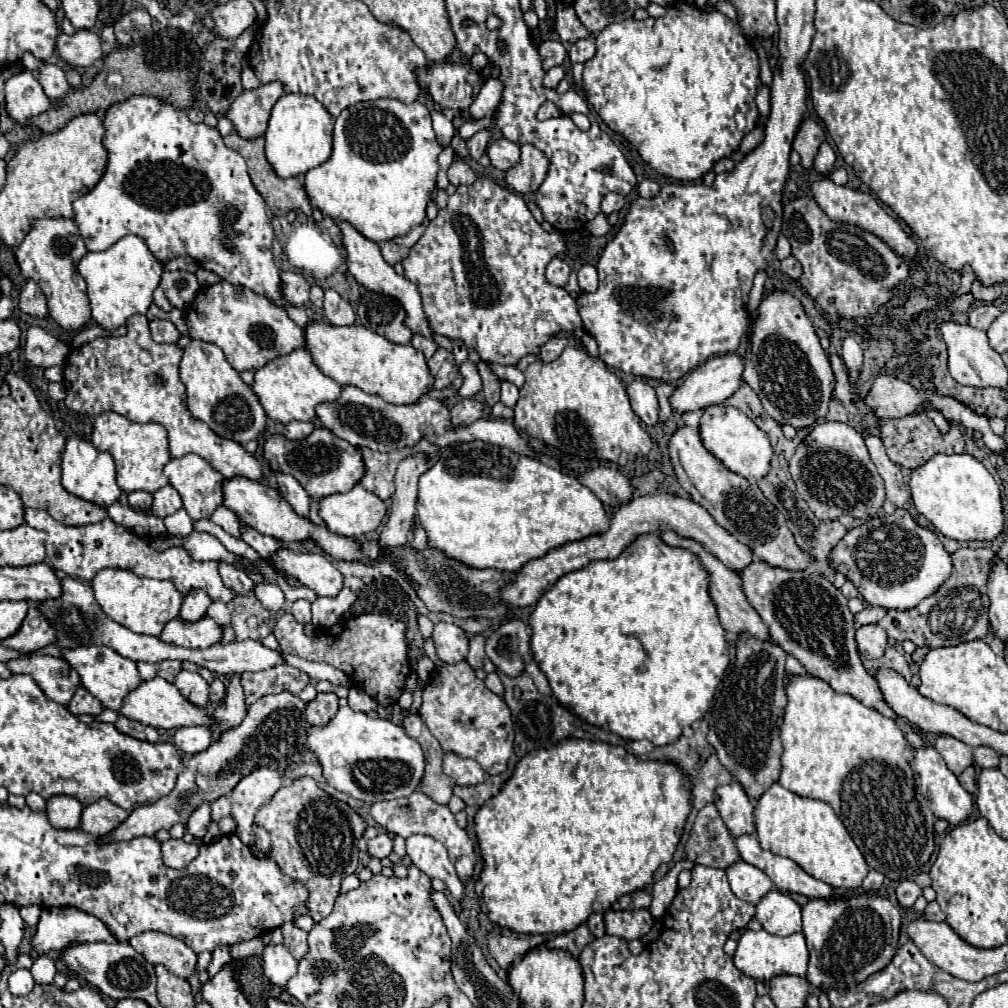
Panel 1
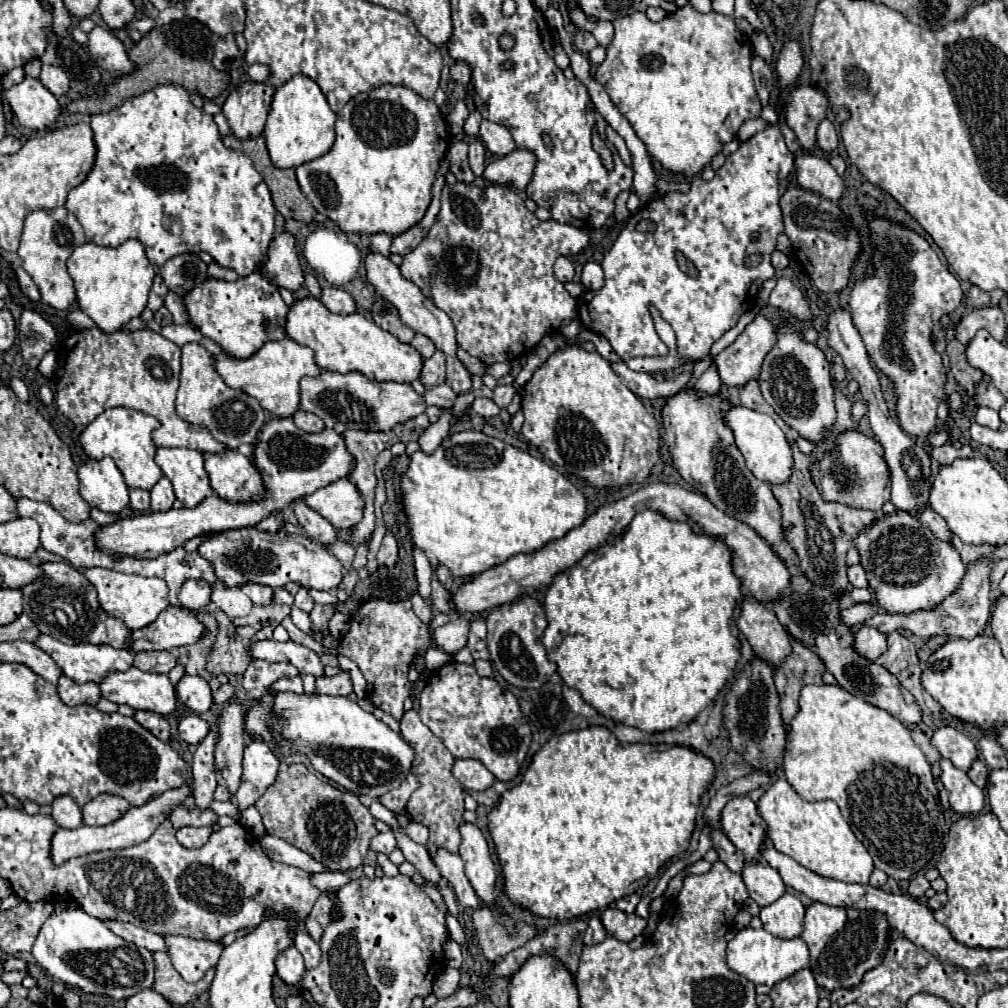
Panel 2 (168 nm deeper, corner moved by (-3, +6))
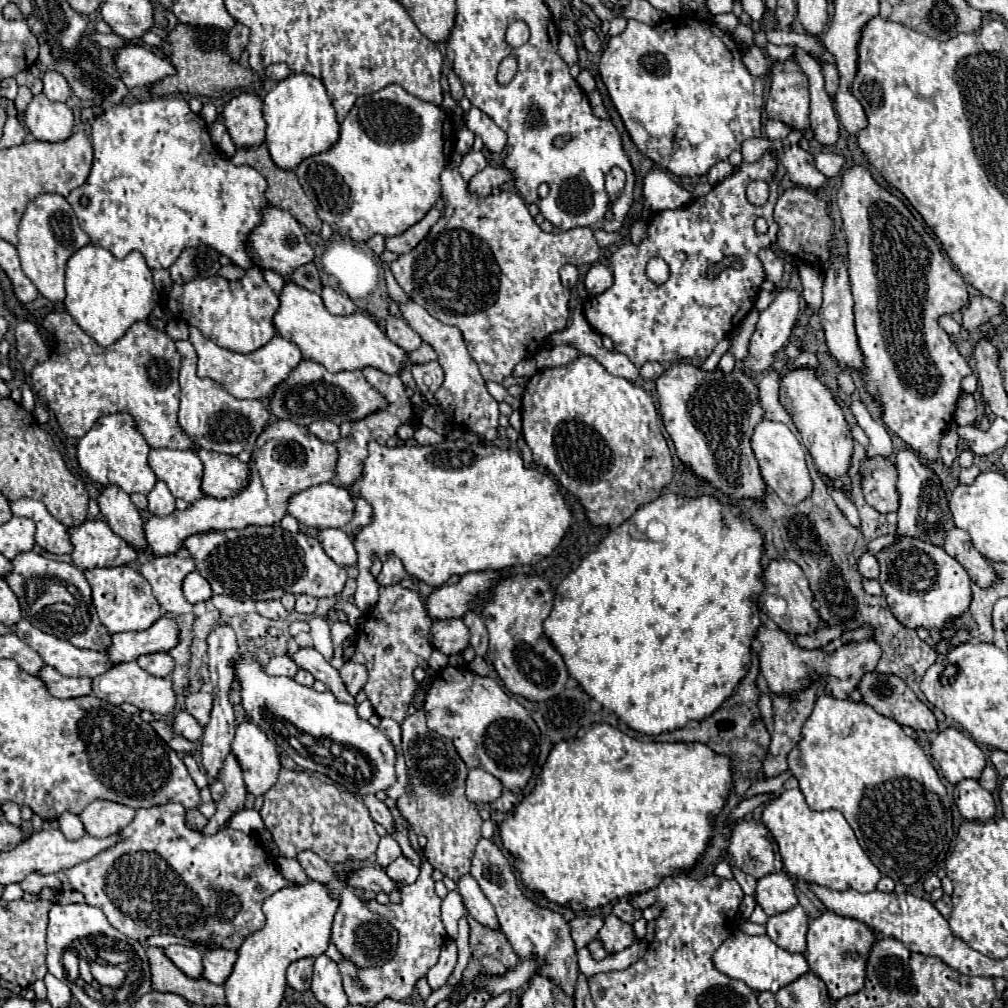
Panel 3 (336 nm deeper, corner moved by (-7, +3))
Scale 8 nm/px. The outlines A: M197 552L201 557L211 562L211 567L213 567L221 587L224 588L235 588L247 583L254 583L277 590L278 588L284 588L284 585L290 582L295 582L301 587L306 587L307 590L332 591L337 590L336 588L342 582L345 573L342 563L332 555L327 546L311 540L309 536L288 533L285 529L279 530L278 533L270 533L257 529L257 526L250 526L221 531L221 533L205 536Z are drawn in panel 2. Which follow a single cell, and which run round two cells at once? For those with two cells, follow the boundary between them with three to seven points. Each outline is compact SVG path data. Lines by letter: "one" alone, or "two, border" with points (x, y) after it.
A: one

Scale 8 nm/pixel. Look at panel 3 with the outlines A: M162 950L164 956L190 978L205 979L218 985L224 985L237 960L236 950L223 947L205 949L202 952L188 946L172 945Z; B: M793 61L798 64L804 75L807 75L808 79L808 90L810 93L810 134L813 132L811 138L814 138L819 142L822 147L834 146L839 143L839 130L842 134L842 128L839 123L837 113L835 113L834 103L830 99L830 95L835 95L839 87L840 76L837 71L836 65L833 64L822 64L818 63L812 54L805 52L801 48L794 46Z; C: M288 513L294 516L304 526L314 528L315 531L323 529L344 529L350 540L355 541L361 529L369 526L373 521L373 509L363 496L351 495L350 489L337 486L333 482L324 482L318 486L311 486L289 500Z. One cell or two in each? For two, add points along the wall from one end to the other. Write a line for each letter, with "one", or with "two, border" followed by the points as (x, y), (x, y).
A: two, border (203, 952), (200, 961), (202, 965), (200, 969), (202, 978)
B: two, border (821, 65), (824, 87), (829, 95)
C: two, border (354, 496), (354, 516), (344, 526), (344, 529)

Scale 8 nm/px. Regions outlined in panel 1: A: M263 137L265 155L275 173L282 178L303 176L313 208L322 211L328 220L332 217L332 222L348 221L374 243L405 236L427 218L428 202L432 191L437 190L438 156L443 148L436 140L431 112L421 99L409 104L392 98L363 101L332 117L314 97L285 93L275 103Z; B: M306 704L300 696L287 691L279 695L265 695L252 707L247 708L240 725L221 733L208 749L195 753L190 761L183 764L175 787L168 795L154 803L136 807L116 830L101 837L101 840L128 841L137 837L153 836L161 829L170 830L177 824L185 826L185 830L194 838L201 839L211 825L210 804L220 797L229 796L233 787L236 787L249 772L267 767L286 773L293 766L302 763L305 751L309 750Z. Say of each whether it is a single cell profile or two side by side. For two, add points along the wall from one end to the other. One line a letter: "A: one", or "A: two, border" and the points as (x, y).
A: two, border (335, 117), (329, 157), (308, 169), (302, 175)
B: two, border (209, 804), (202, 802), (189, 815), (185, 826)

